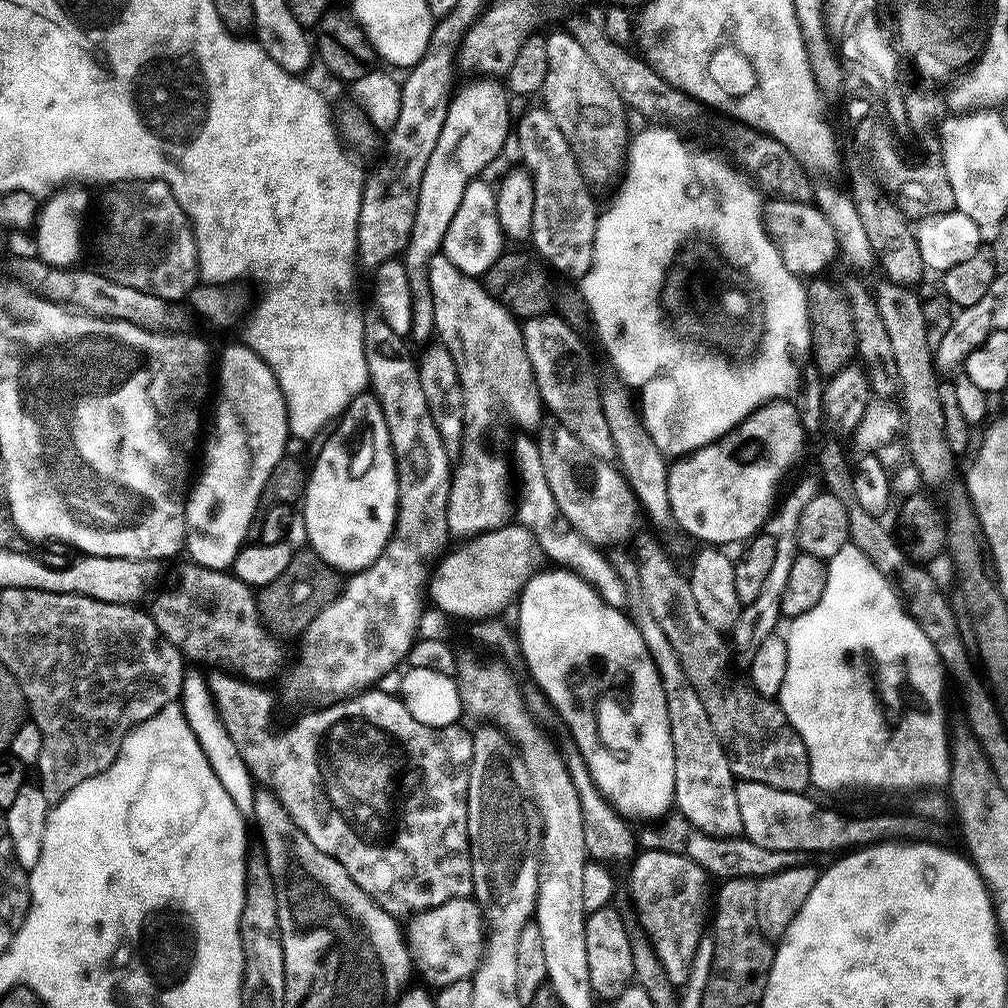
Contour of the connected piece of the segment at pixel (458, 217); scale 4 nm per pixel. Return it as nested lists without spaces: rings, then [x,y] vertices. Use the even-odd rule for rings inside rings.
[[[484,178],[472,179],[462,193],[458,210],[455,211],[454,218],[450,221],[450,228],[446,232],[442,255],[467,276],[483,277],[484,272],[490,270],[490,266],[494,266],[494,262],[498,262],[498,258],[503,256],[506,251],[506,245],[504,245],[506,244],[506,237],[500,226],[498,210],[496,209],[496,193],[497,189],[493,185],[488,185]]]

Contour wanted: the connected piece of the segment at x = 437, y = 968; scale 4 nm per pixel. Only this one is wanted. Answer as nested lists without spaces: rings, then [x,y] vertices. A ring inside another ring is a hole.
[[[452,899],[439,907],[425,907],[412,917],[408,928],[406,926],[408,955],[425,985],[433,984],[433,989],[444,990],[450,982],[465,980],[475,973],[486,940],[475,899]]]

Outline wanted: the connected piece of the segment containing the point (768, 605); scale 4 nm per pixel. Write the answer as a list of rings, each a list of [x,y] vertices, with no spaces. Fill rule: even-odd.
[[[806,476],[800,479],[792,492],[787,496],[782,504],[780,512],[775,512],[765,521],[765,531],[773,533],[776,537],[777,557],[774,558],[773,569],[770,570],[769,577],[766,578],[762,591],[758,594],[758,598],[751,604],[747,604],[741,611],[741,623],[746,626],[752,626],[757,623],[761,628],[761,633],[771,633],[777,622],[780,622],[780,608],[782,594],[785,593],[786,583],[790,578],[791,567],[794,564],[794,558],[799,555],[799,544],[797,540],[798,522],[802,516],[802,512],[810,504],[818,492],[821,491],[822,484],[819,479],[816,480],[812,476]]]

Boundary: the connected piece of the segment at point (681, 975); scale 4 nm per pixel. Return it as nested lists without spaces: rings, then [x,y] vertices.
[[[644,850],[631,861],[630,867],[632,867],[632,898],[636,902],[634,908],[639,920],[650,934],[652,944],[669,976],[673,981],[683,981],[688,975],[689,965],[700,940],[706,936],[706,925],[710,920],[710,888],[708,892],[710,876],[683,851]]]

